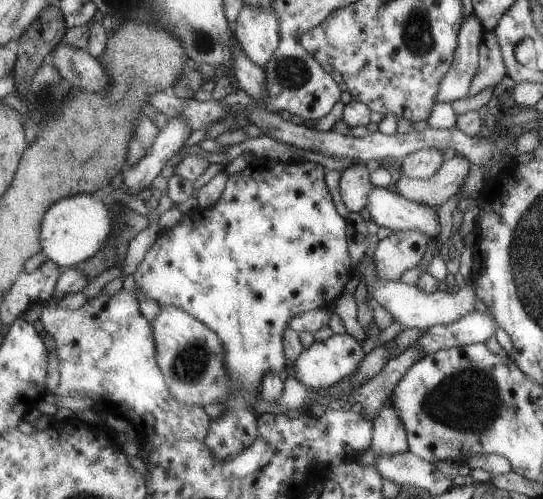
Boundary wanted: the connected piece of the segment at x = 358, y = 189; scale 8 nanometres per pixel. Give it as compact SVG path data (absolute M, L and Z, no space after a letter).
M363 161L340 171L338 190L347 211L359 211L365 205L368 191L372 187Z

